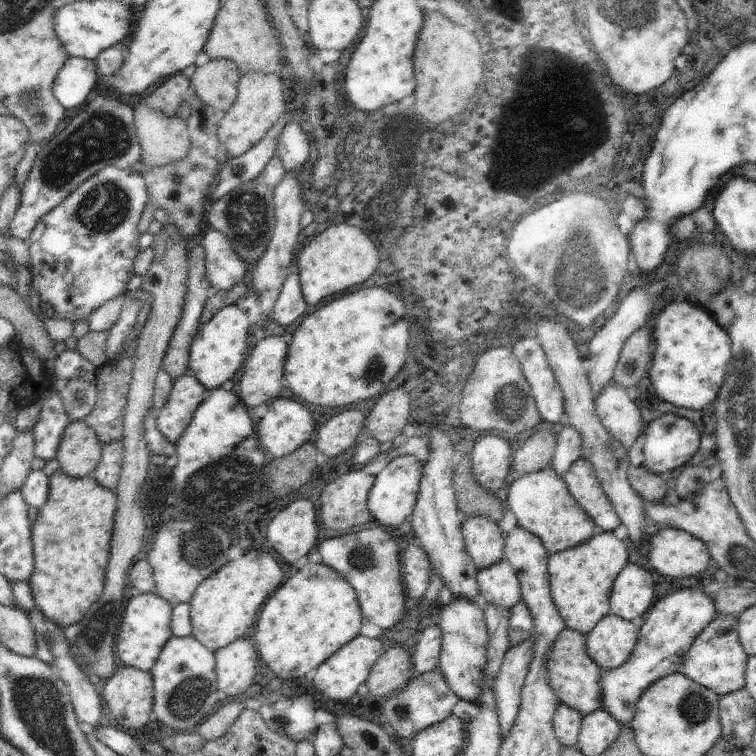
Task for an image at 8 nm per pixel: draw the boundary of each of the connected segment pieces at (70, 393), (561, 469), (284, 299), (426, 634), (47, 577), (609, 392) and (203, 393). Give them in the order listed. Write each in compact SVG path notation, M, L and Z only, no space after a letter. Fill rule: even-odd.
M74 379L61 385L58 393L71 423L83 421L93 411L97 399L94 381Z
M566 425L557 435L557 445L550 465L556 474L563 477L582 453L583 436L572 425Z
M290 273L268 319L273 328L274 324L280 324L280 328L291 326L292 322L303 316L308 307L301 291L299 275Z
M438 625L423 629L422 637L415 643L416 651L411 656L415 676L426 674L439 666L442 637Z
M60 468L49 476L49 483L47 501L39 508L38 517L31 526L34 570L28 583L38 610L58 627L66 628L70 624L79 623L103 593L111 553L117 494L101 487L95 478L72 478Z
M610 382L610 384L597 396L595 407L604 428L628 450L630 446L638 440L638 436L644 432L640 409L638 409L636 403L628 397L626 388L623 386Z
M186 372L177 378L173 384L169 399L165 405L155 413L158 430L172 443L182 436L188 428L196 409L211 394L191 373Z

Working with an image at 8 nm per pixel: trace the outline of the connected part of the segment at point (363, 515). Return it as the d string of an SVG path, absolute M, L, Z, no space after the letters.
M352 468L347 474L341 475L315 497L318 507L318 514L326 528L338 530L338 534L346 534L354 529L361 529L374 523L374 520L367 507L369 490L374 484L375 476L367 474L361 468Z

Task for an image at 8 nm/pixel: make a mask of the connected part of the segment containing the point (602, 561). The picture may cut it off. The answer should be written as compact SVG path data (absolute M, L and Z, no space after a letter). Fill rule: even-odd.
M603 531L585 543L549 556L551 595L566 627L587 635L607 615L614 581L628 563L628 548L613 531Z

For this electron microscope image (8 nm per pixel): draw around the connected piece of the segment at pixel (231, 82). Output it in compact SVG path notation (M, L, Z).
M210 59L197 67L191 77L193 97L202 99L217 111L227 113L237 97L241 79L238 65L230 59Z

